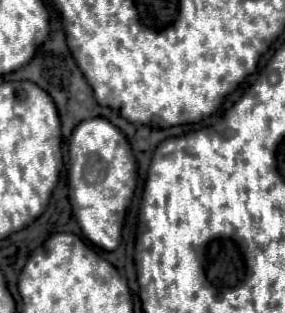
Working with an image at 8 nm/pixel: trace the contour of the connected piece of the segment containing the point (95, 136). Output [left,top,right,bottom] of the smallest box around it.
[69,117,137,251]

